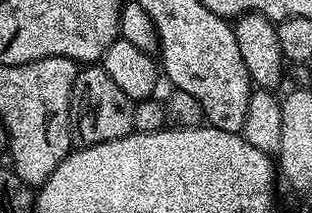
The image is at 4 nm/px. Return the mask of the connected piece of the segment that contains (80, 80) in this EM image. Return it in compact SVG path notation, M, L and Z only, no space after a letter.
M88 64L80 69L74 80L74 88L70 96L70 120L72 121L72 140L80 146L93 146L110 140L124 138L133 133L132 121L136 103L110 76L103 65Z

